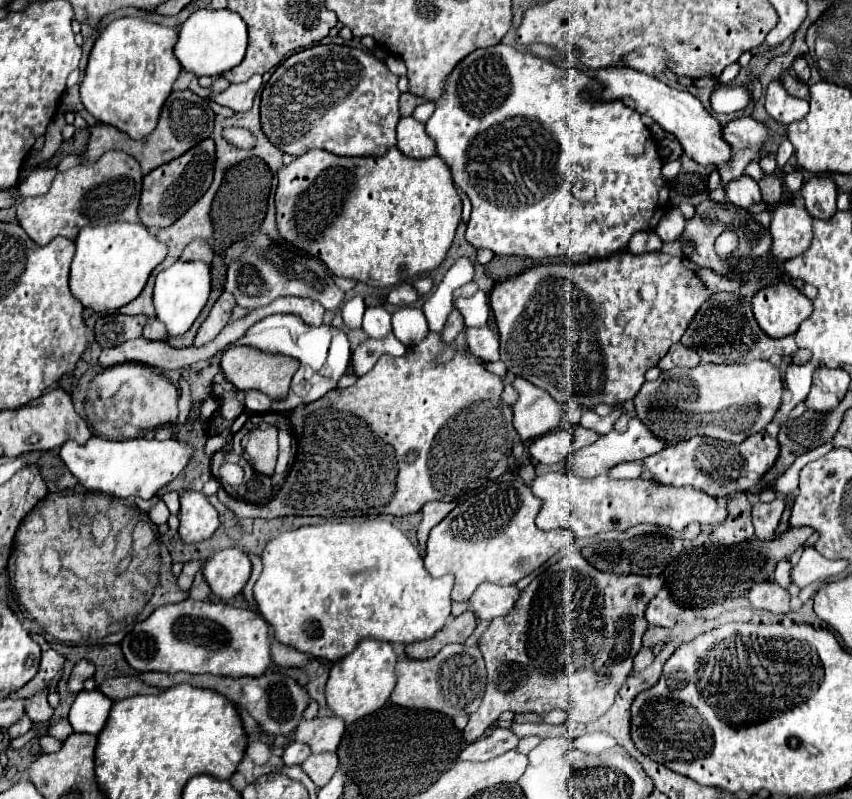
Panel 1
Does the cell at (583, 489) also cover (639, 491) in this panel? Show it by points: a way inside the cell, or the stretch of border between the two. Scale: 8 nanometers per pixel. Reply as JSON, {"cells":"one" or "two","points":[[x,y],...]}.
{"cells":"one","points":[[639,496]]}

